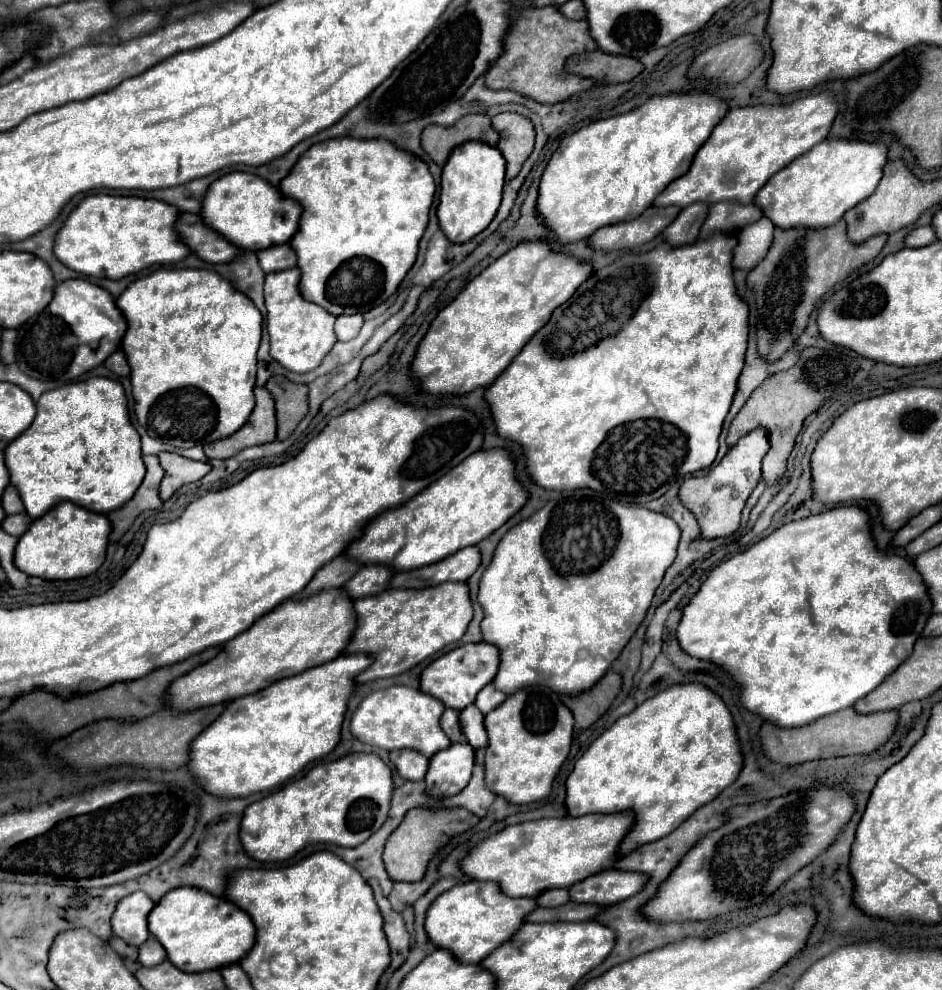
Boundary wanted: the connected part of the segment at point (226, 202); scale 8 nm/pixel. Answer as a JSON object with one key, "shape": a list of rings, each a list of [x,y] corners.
{"shape":[[[230,172],[218,178],[210,184],[202,202],[204,222],[220,232],[228,242],[250,252],[290,242],[298,230],[300,214],[302,206],[294,198],[284,196],[268,180],[250,172]]]}

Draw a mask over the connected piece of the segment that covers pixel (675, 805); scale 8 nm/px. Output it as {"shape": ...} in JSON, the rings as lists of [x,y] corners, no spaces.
{"shape":[[[676,684],[648,698],[600,734],[566,780],[568,816],[632,810],[636,822],[620,842],[620,856],[668,836],[684,818],[712,802],[740,774],[742,754],[724,702],[702,684]]]}

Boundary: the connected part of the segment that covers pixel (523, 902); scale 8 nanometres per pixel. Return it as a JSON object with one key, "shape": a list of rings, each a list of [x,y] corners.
{"shape":[[[464,882],[442,892],[428,908],[424,930],[428,940],[442,950],[454,954],[456,960],[480,964],[484,954],[490,954],[516,926],[522,926],[524,916],[536,908],[534,898],[510,898],[500,892],[494,882]]]}

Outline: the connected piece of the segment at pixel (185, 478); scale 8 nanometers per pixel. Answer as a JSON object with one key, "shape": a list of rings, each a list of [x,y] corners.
{"shape":[[[160,452],[160,466],[164,468],[164,478],[160,484],[160,498],[168,500],[180,486],[190,484],[200,480],[204,474],[210,472],[210,464],[208,462],[198,462],[198,460],[190,460],[178,454],[170,454],[170,452]]]}

